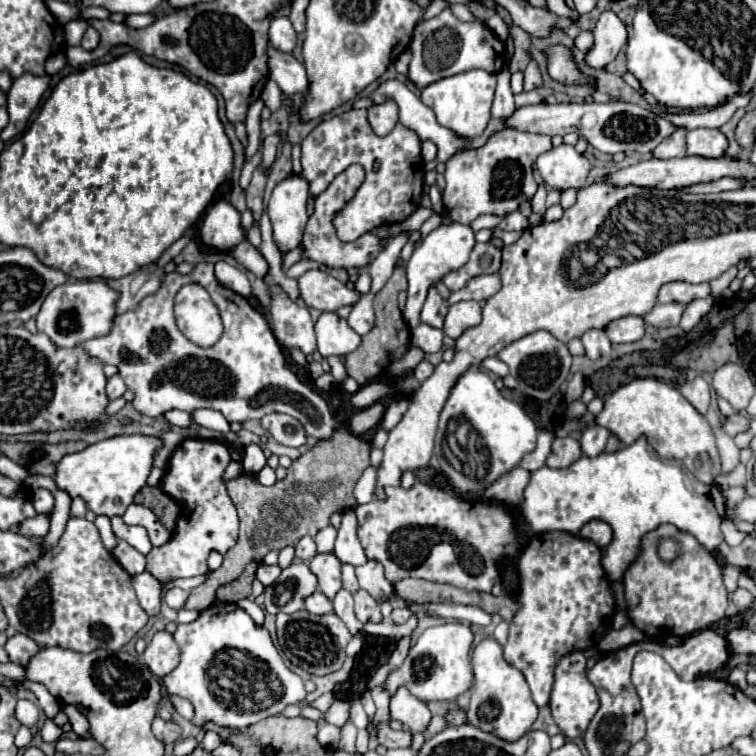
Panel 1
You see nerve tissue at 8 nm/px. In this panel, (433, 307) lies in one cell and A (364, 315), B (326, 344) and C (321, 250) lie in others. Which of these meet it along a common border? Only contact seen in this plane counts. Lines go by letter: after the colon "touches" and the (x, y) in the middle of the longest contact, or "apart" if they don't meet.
A: apart
B: apart
C: apart

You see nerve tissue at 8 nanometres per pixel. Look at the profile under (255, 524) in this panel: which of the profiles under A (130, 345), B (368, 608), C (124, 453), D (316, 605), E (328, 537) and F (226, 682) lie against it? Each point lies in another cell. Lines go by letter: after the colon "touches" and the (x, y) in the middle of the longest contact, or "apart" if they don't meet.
A: touches (326, 437)
B: apart
C: apart
D: apart
E: touches (320, 529)
F: touches (206, 607)

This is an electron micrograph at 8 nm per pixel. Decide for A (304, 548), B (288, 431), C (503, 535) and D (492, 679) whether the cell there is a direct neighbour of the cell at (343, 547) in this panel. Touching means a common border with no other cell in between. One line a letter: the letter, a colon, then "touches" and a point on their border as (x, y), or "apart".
A: apart
B: apart
C: touches (358, 537)
D: apart

